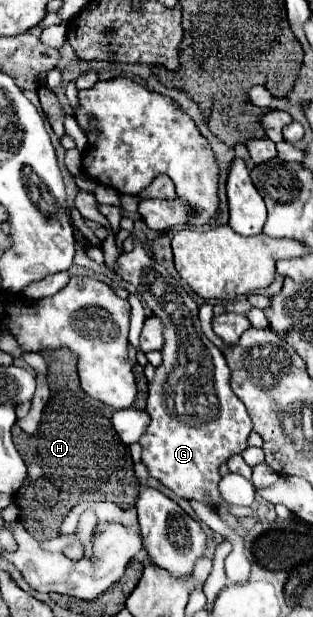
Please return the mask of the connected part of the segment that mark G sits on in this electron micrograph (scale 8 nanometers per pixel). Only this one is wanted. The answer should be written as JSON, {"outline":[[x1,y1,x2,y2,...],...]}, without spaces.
{"outline":[[136,236,134,251,118,257,116,273,136,287,140,297,164,325,162,365,156,367,146,403,150,425,138,441,142,447,142,463,148,467,150,477,158,479,176,495,216,507,222,521,244,537,246,531,240,529,238,517,228,513,228,505,218,493,218,467,226,463,230,455,242,453,248,447,246,439,252,431,252,421,246,407,238,401,230,387,226,359,222,351,202,333,196,301,160,263,146,255]]}

